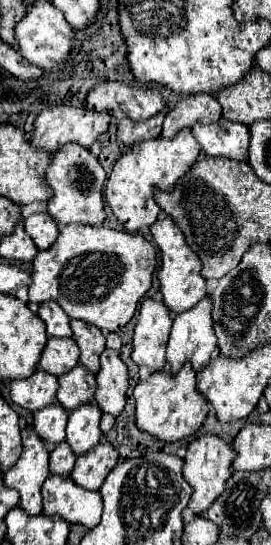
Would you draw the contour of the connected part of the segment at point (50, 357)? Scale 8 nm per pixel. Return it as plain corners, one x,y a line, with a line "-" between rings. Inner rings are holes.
48,338
42,356
38,360
38,368
62,376
78,364
78,346
74,338

